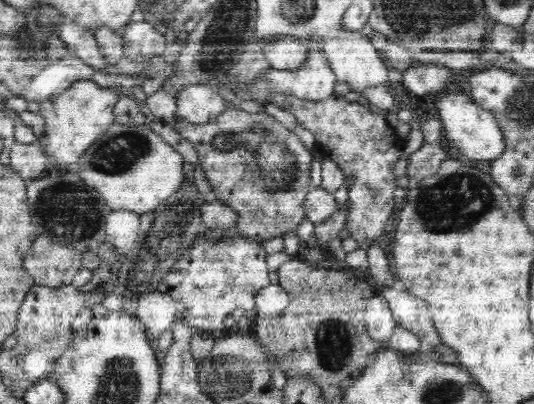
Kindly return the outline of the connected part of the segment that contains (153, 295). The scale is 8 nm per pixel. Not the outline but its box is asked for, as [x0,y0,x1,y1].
[135,290,175,339]

